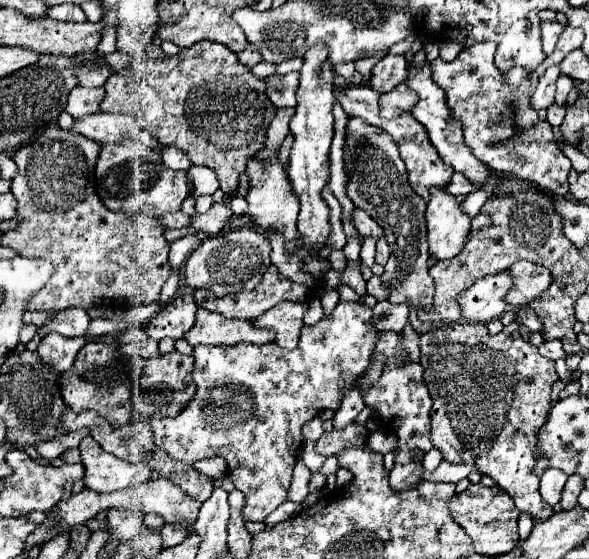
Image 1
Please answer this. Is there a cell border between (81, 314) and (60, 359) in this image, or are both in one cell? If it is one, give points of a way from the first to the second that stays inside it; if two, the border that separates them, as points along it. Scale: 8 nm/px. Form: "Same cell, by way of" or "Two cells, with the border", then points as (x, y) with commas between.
Two cells, with the border (42, 336), (45, 336), (47, 333), (55, 332), (59, 333), (59, 335), (63, 335), (63, 337), (85, 338)

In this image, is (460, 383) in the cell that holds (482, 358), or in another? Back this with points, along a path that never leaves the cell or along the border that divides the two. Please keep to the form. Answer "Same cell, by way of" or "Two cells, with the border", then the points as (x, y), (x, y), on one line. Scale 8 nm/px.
Same cell, by way of (481, 360)

